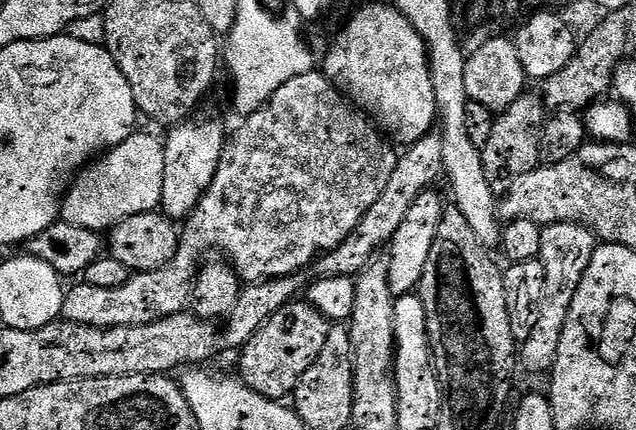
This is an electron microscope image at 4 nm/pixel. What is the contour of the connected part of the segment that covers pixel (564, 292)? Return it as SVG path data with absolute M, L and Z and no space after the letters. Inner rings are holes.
M554 223L542 228L538 259L544 265L544 281L539 287L535 326L519 349L520 364L522 362L529 372L547 373L552 370L567 313L570 312L571 302L578 292L579 282L587 271L596 246L596 236L584 224Z

